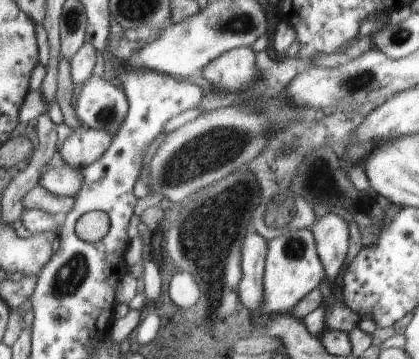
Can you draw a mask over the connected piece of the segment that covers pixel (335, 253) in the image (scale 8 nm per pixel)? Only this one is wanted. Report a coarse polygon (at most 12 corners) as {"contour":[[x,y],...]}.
{"contour":[[332,211],[311,230],[334,281],[348,253],[348,224]]}

